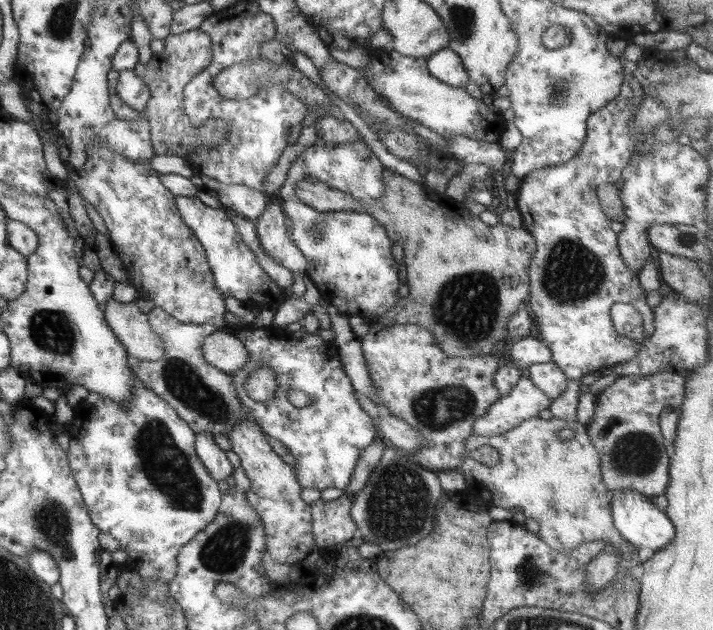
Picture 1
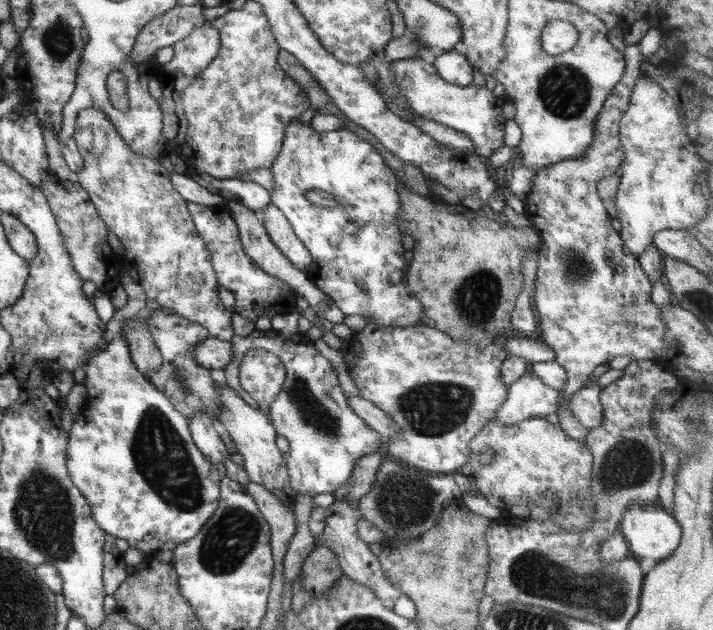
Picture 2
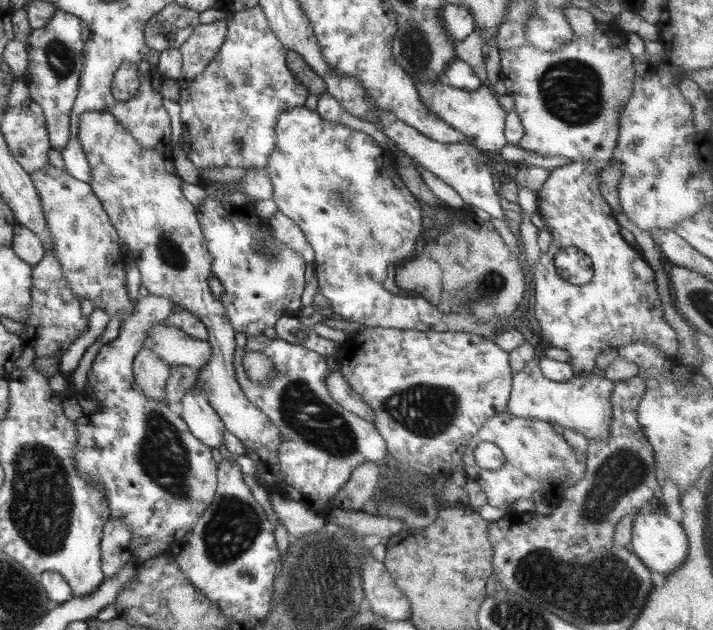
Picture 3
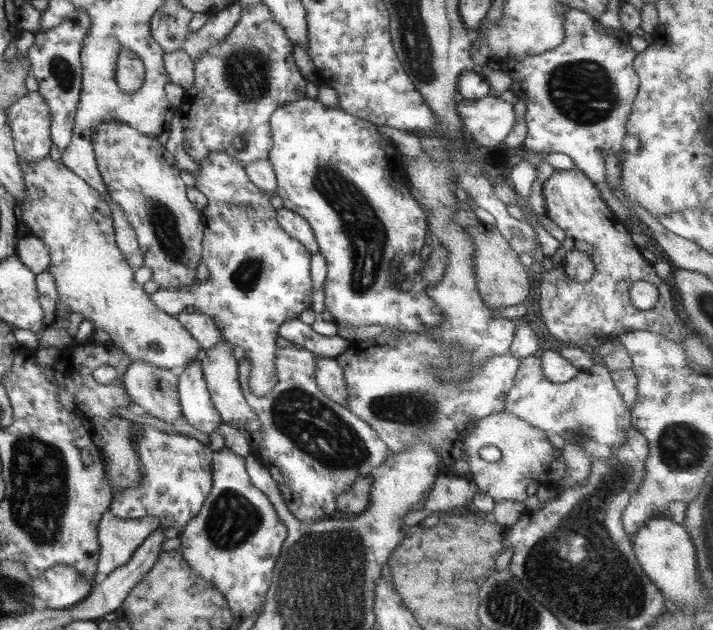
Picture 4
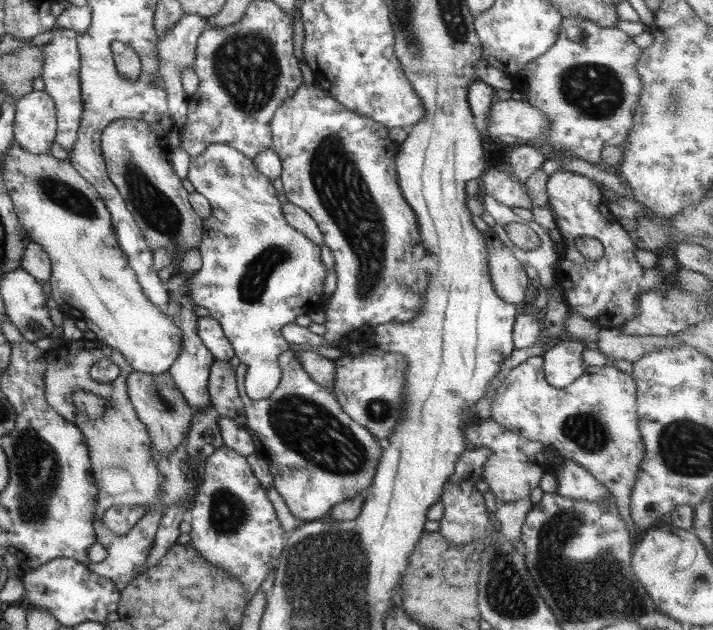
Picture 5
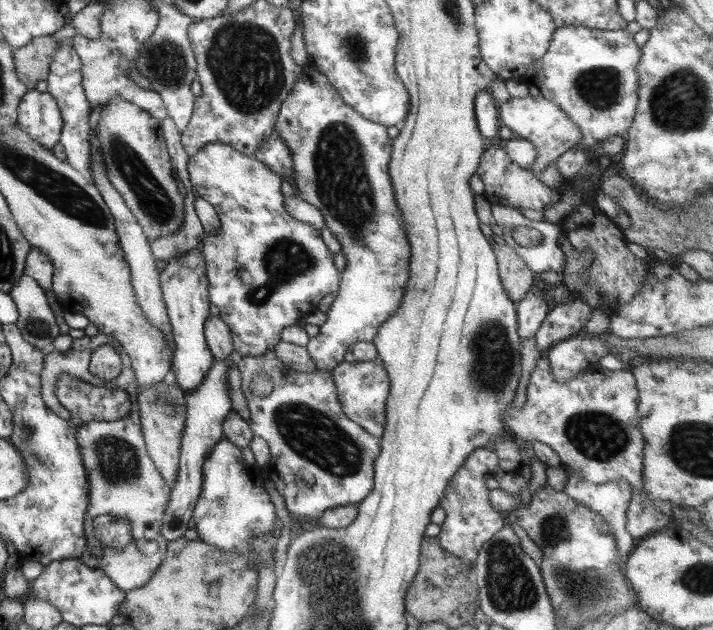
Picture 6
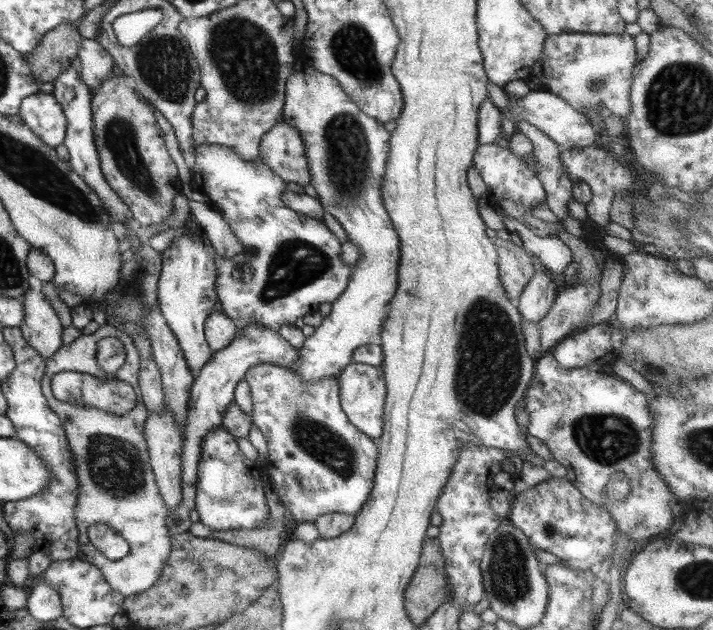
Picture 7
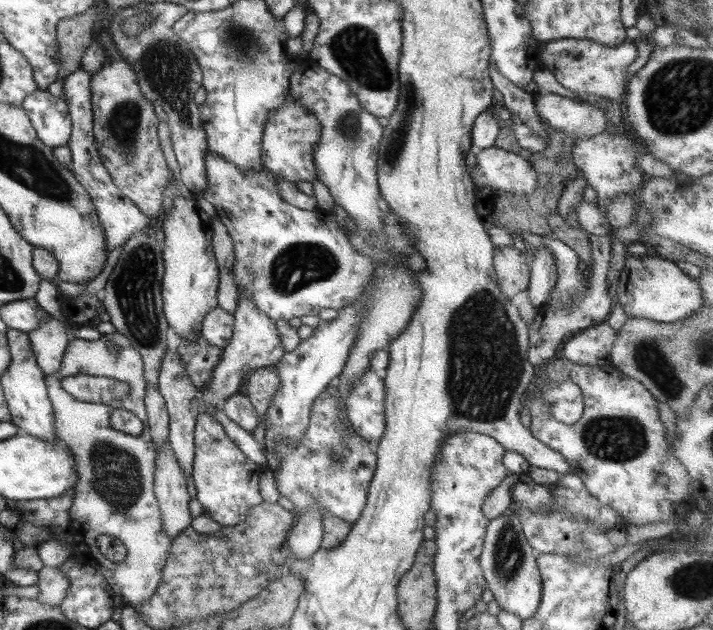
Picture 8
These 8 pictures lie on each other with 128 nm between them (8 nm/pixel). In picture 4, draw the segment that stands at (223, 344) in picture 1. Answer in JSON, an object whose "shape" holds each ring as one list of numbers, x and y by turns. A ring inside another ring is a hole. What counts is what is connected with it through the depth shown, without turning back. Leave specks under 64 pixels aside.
{"shape":[[49,156,40,161,21,160,20,168,24,176,27,201,21,206,23,230,43,240,48,247,51,258,48,271,58,286,62,303,72,312,82,314,85,320,90,320,94,324,94,331,104,330,110,336,108,344,121,349,133,360,142,360,156,368,170,370,186,367,196,357,203,356,204,348,176,316,158,309,156,303,150,299,150,294,144,291,143,285,134,281,134,269,126,262,126,257,115,241,113,219,104,196,74,174,73,170,64,166,61,160,56,162]]}

